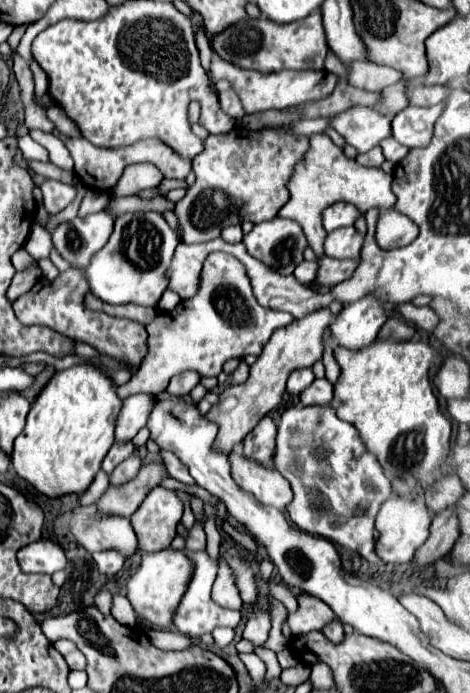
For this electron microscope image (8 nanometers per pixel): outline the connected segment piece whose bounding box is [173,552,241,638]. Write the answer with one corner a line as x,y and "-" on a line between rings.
187,552
187,554
189,554
189,558
195,564
195,572
193,572
193,580
189,582
189,588
187,588
179,608
173,614
173,628
179,630
185,636
191,636
191,638
199,638
201,634
211,632
217,626
231,626
231,628
235,628
239,624
239,620
241,620
241,612
239,610
221,608
211,598
211,586
215,582
215,572
217,572
215,562
207,556
207,552

